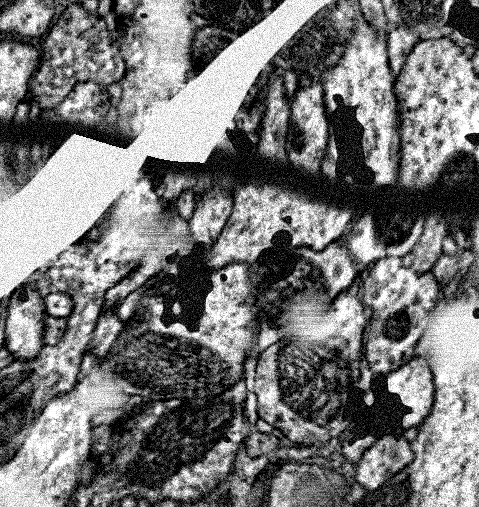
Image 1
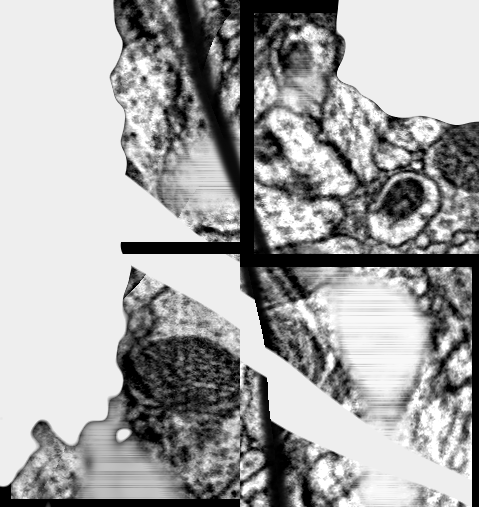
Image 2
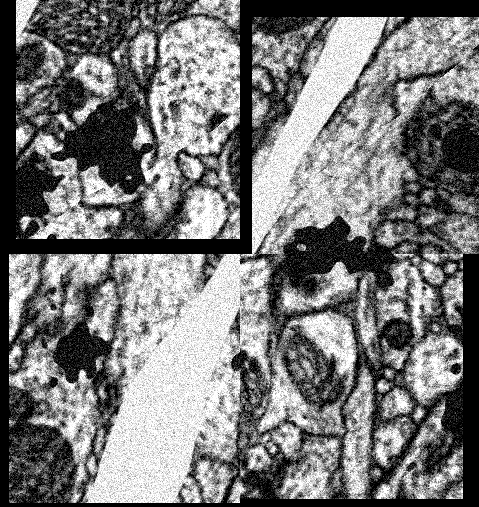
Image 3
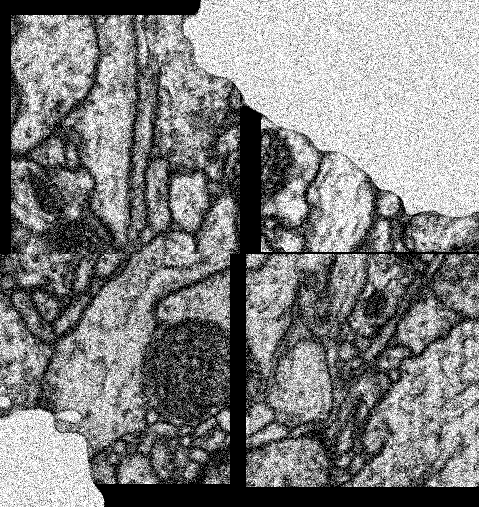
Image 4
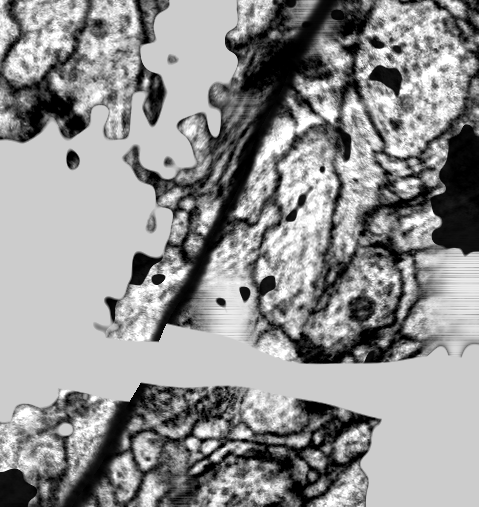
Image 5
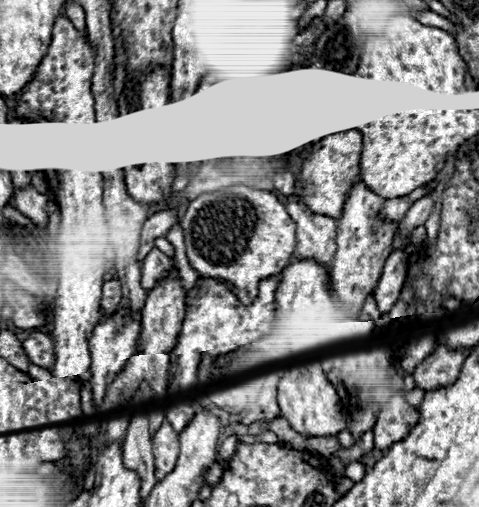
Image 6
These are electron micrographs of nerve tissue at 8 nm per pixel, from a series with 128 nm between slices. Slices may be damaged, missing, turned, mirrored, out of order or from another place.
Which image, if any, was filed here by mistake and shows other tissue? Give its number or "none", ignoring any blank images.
none

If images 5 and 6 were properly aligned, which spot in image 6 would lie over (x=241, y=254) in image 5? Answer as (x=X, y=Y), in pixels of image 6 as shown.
(x=244, y=326)

